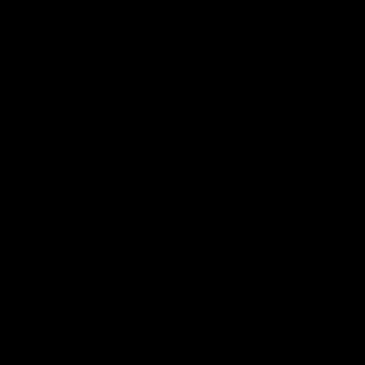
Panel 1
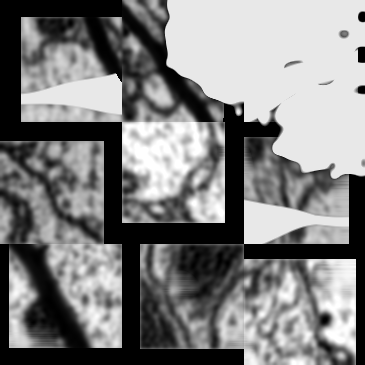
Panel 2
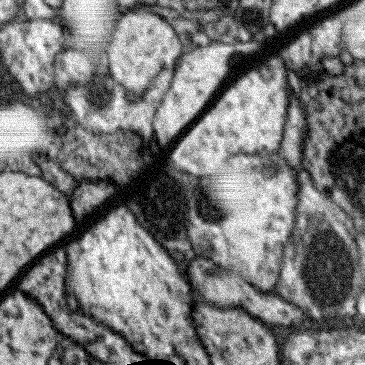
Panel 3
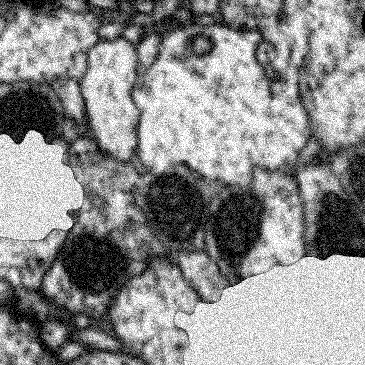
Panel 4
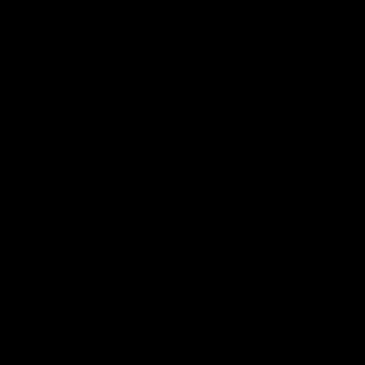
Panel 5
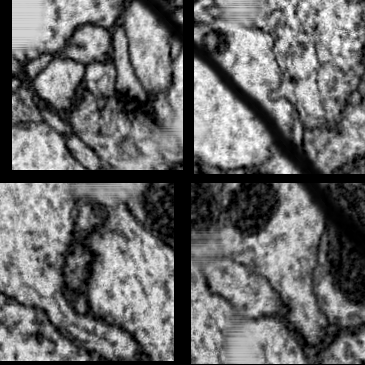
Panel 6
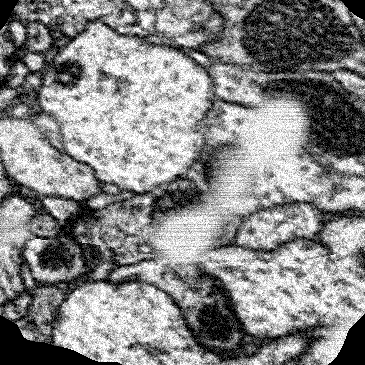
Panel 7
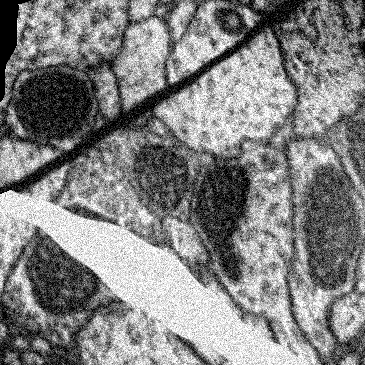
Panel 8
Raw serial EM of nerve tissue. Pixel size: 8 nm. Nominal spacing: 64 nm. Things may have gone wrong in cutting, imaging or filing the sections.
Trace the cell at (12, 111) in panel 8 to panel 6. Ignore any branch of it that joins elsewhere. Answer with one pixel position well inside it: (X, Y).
(57, 84)

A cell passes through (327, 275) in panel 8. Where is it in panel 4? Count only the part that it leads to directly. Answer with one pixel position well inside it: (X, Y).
(341, 241)

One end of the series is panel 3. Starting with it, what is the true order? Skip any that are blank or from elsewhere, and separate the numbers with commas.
3, 2, 6, 7, 4, 8

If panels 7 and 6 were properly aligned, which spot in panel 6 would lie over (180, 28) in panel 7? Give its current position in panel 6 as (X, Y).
(311, 109)

